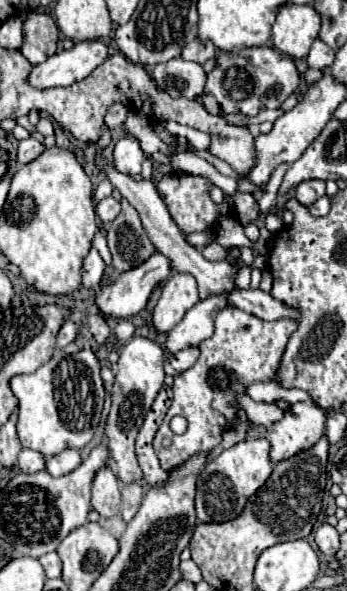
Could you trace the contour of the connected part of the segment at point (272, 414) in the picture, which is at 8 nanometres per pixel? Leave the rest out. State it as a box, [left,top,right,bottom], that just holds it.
[239,394,283,426]

